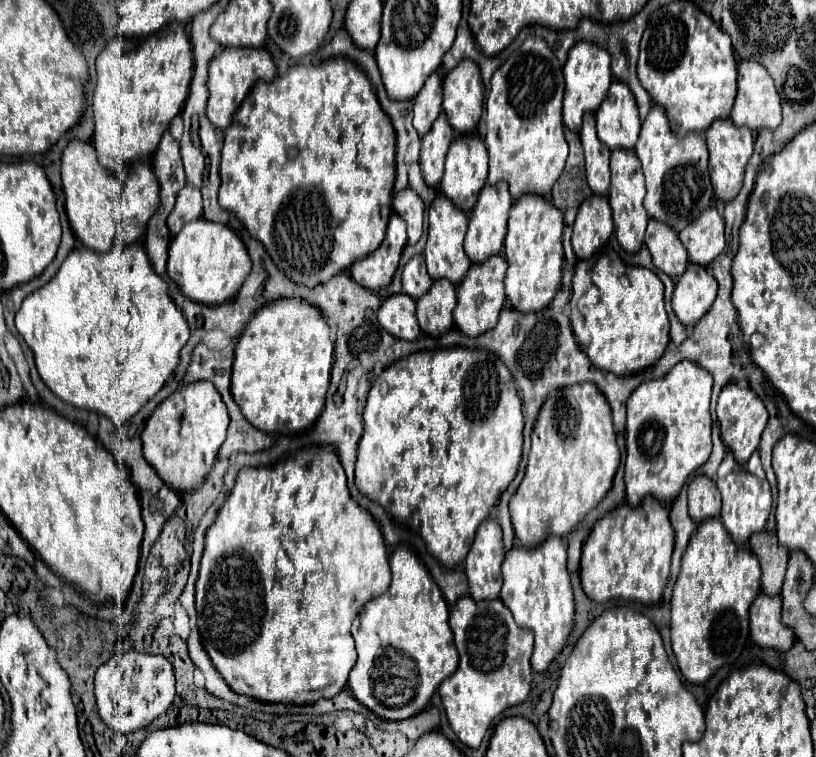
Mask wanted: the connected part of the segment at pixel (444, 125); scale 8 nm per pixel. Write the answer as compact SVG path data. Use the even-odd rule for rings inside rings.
M444 112L436 118L430 132L422 138L420 166L422 166L426 184L434 188L440 184L440 178L444 174L444 162L446 162L446 154L448 154L452 138L454 138L454 130L448 124L448 118Z

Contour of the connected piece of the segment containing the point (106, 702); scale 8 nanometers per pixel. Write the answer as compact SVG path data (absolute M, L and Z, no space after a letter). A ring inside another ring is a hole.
M126 652L116 654L96 670L94 694L100 718L116 732L130 734L164 714L174 700L174 668L164 656Z

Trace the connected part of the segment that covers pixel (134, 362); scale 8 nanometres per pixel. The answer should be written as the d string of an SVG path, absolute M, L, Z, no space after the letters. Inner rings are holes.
M134 242L130 246L126 246L122 252L108 252L108 254L100 254L94 250L88 250L86 246L76 248L68 254L68 258L64 260L64 264L60 266L58 274L52 278L52 282L48 282L48 286L42 286L40 290L36 290L32 296L28 296L22 302L22 308L16 314L16 328L22 334L24 342L32 348L34 358L36 358L36 366L38 372L42 374L42 380L46 382L46 386L64 402L84 408L84 410L94 410L98 414L108 416L116 426L124 426L124 422L128 422L146 402L148 398L152 398L162 386L164 382L174 374L174 368L180 360L180 350L184 348L184 344L188 342L190 330L188 330L188 322L182 314L182 310L170 300L168 290L166 290L166 282L152 270L152 264L148 262L146 250Z

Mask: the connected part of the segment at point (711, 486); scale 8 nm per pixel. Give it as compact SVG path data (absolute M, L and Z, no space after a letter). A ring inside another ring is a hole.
M700 474L688 484L688 510L694 522L714 518L720 514L720 494L714 480Z

